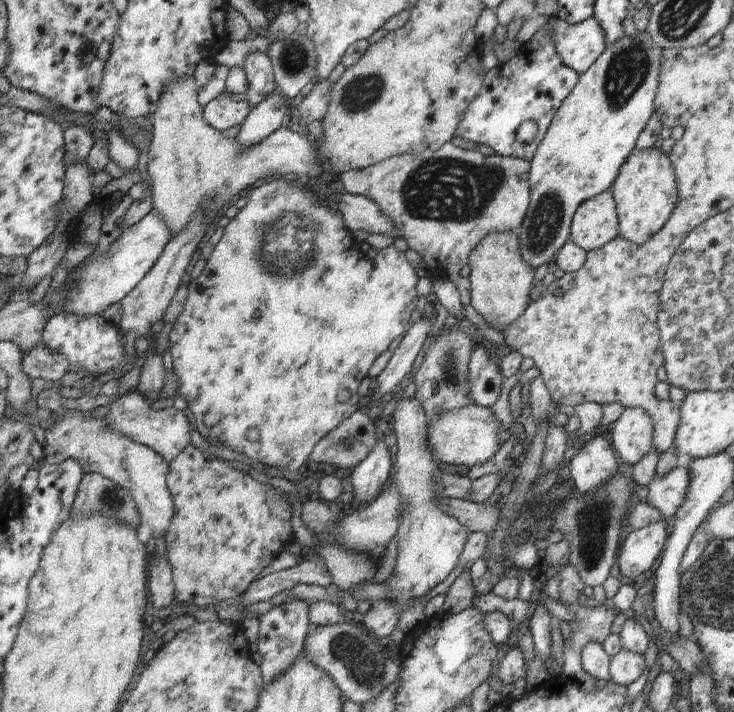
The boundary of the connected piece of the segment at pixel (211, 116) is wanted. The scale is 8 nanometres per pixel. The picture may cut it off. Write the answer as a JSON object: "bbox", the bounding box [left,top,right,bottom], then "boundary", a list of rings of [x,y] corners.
{"bbox":[202,91,250,132],"boundary":[[[226,91],[202,108],[204,120],[218,132],[225,132],[232,126],[242,124],[250,111],[246,99],[232,100]]]}

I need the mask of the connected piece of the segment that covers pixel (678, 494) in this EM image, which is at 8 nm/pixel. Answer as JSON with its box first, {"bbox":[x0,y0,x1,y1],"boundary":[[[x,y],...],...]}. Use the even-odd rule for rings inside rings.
{"bbox":[647,467,690,518],"boundary":[[[676,467],[666,476],[654,476],[648,484],[647,503],[660,510],[664,518],[674,516],[682,500],[686,498],[686,492],[690,486],[690,470],[688,467]]]}

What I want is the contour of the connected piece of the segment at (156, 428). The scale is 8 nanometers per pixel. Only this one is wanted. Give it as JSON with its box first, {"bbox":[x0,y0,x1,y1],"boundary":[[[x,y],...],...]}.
{"bbox":[104,390,190,462],"boundary":[[[136,390],[124,393],[109,405],[104,424],[108,424],[112,430],[126,435],[130,440],[144,444],[154,452],[160,453],[160,456],[166,458],[168,462],[172,462],[190,444],[190,422],[183,411],[179,411],[174,406],[155,411]]]}

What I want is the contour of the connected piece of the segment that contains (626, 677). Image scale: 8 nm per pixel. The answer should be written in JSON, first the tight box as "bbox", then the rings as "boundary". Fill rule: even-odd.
{"bbox":[610,649,646,687],"boundary":[[[622,649],[610,660],[611,680],[620,686],[627,687],[636,682],[645,669],[646,660],[644,660],[644,655],[626,649]]]}

